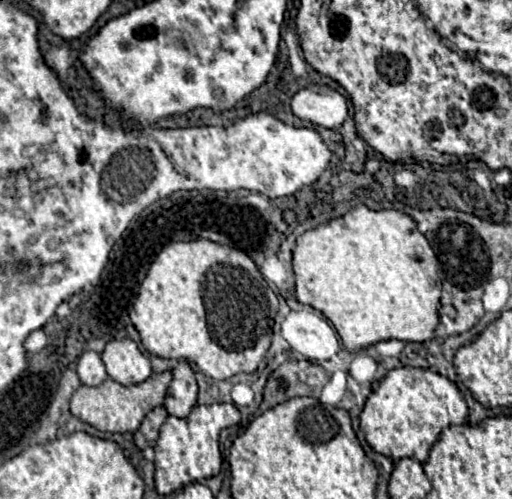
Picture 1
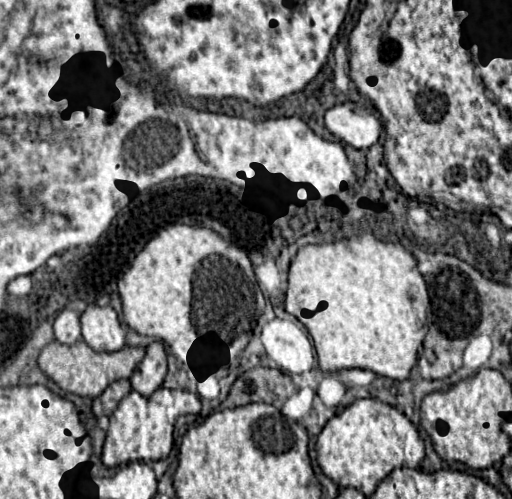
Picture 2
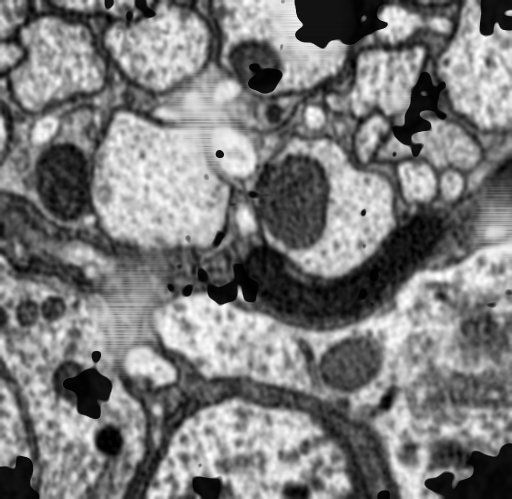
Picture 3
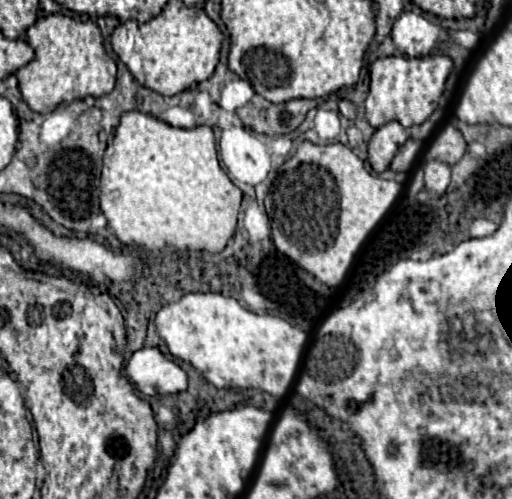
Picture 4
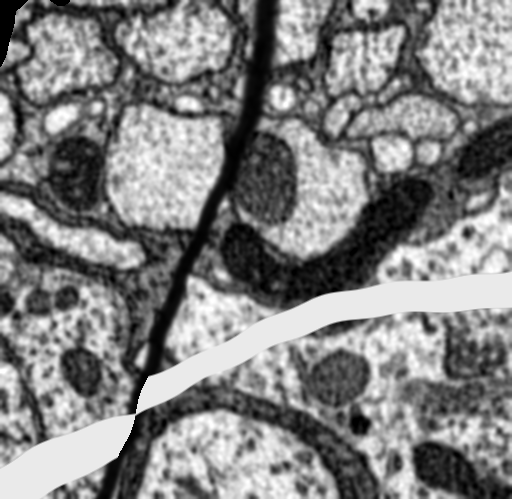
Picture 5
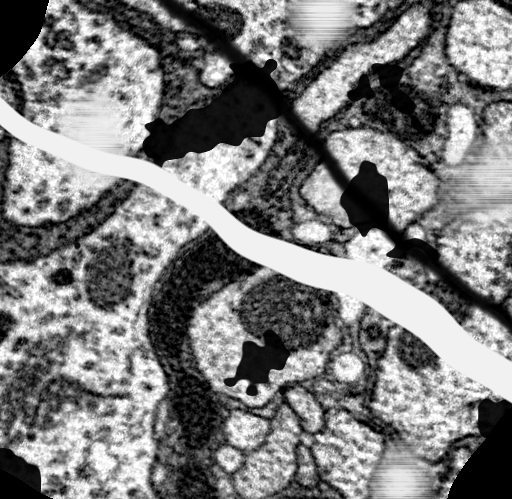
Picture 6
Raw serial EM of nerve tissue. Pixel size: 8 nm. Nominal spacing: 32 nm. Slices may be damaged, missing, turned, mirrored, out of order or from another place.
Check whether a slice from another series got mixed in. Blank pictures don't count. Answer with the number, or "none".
none

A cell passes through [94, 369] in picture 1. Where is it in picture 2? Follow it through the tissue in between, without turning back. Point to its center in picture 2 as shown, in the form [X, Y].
[66, 328]

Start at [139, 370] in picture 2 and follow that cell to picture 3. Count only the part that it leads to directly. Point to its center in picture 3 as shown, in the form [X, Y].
[372, 132]

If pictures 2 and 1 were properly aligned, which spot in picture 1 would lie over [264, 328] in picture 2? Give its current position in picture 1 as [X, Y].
[282, 323]

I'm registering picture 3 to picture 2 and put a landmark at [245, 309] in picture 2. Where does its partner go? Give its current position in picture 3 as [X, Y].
[271, 191]

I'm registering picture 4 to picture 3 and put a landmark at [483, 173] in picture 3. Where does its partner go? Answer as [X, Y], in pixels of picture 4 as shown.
[468, 167]

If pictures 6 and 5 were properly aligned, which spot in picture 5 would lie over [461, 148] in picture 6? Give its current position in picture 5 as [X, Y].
[84, 106]

